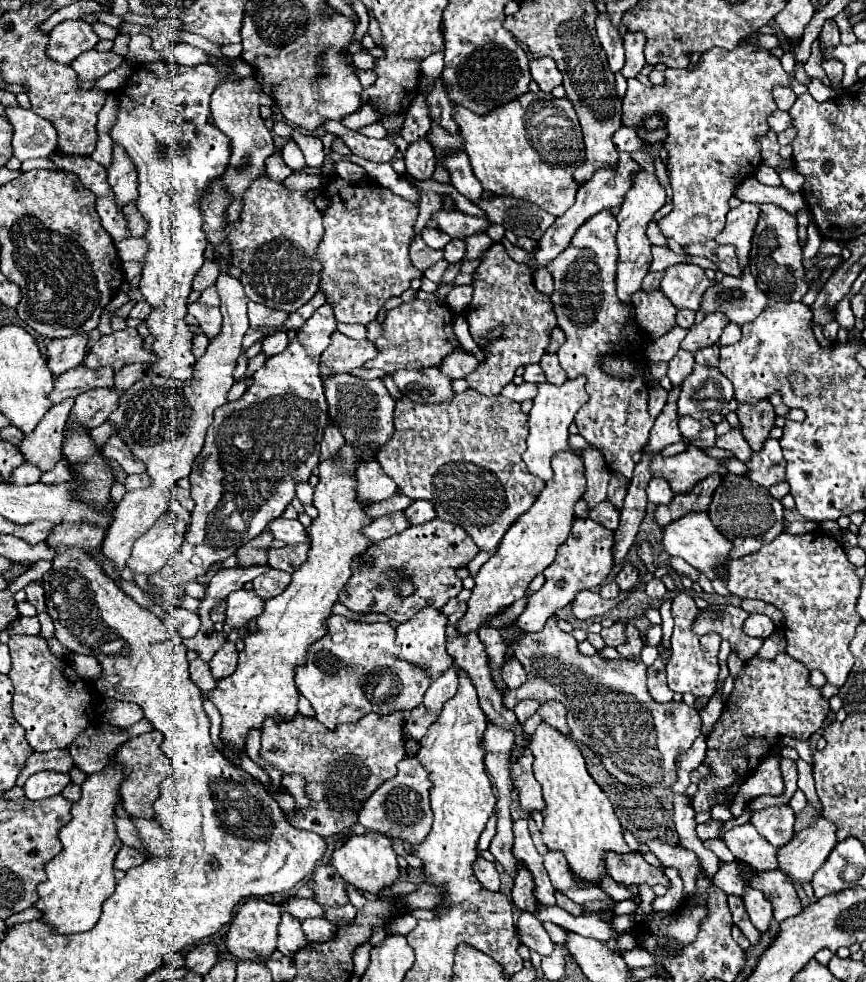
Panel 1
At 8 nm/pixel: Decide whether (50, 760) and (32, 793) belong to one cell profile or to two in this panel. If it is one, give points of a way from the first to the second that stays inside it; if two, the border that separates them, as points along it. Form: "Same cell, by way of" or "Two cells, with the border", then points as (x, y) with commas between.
Two cells, with the border (23, 788), (23, 786), (25, 786), (25, 782), (27, 782), (27, 780), (37, 772), (51, 771), (69, 773)

